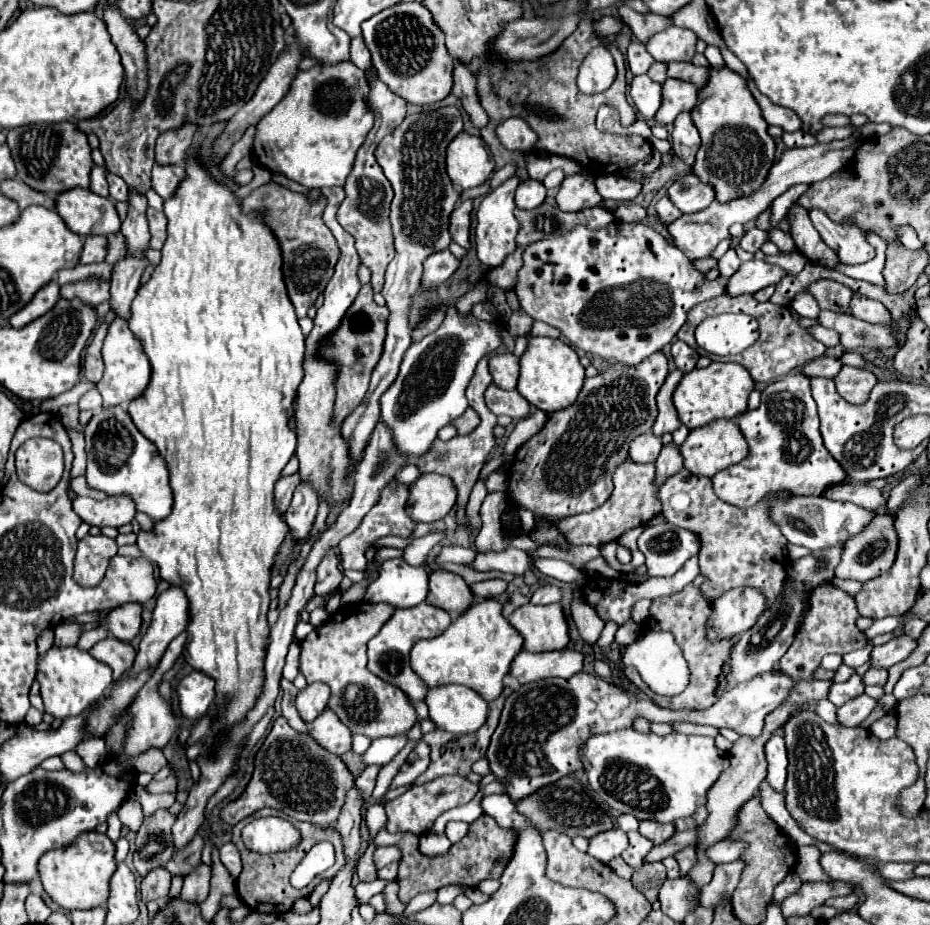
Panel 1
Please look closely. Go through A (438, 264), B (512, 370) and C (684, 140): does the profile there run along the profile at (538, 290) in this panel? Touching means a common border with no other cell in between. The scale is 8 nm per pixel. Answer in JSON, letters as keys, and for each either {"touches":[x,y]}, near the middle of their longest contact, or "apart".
{"A":"apart","B":"apart","C":"apart"}

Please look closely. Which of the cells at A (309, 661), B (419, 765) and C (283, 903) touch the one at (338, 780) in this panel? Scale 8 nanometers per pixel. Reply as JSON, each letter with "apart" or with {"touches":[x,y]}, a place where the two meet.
{"A":"apart","B":"apart","C":{"touches":[315,825]}}

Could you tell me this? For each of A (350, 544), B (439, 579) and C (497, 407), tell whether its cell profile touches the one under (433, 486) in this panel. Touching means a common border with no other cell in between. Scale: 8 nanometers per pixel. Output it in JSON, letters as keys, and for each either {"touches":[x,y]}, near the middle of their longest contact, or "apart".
{"A":{"touches":[407,506]},"B":"apart","C":"apart"}

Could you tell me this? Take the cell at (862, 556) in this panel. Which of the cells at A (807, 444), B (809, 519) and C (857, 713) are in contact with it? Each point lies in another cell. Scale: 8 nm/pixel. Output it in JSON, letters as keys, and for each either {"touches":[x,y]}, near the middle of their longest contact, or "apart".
{"A":"apart","B":{"touches":[862,532]},"C":"apart"}

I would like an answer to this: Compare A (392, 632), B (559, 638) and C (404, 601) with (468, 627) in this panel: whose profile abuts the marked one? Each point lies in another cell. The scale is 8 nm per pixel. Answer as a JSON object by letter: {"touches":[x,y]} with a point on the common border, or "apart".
{"A":{"touches":[412,648]},"B":{"touches":[516,631]},"C":"apart"}

